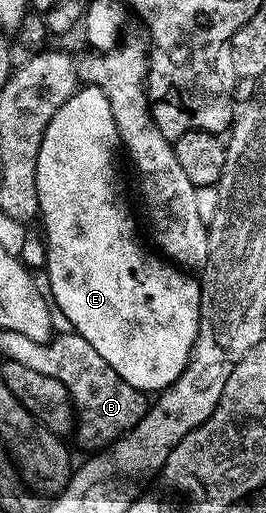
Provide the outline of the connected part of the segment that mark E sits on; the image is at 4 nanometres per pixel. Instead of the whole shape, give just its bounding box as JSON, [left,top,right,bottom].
[36,86,202,393]

